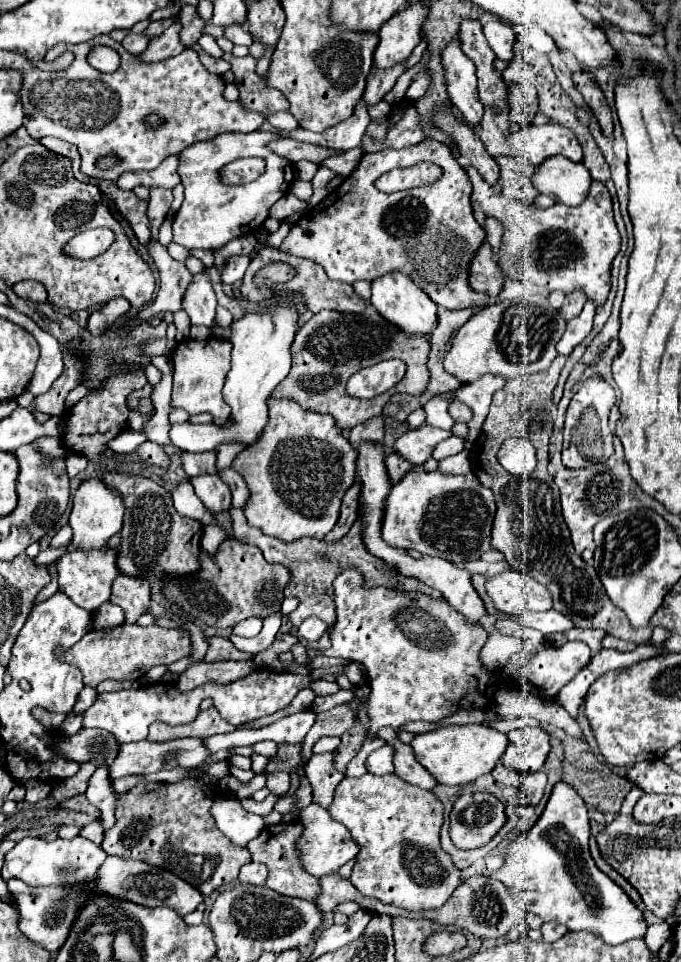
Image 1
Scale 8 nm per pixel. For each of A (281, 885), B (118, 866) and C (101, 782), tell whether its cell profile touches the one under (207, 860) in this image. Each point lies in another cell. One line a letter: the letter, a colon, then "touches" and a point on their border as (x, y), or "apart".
A: touches (250, 854)
B: touches (162, 869)
C: touches (114, 814)

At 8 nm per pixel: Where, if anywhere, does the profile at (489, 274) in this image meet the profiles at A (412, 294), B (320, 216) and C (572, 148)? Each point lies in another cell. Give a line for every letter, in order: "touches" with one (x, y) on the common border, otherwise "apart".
A: apart
B: touches (469, 276)
C: apart

